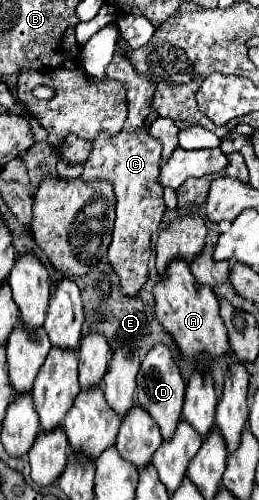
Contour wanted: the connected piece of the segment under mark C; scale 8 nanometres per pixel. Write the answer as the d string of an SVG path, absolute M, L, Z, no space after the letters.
M116 48L114 52L114 58L106 68L106 76L116 78L126 86L128 118L116 136L108 136L100 132L92 140L92 150L90 150L88 162L84 164L82 178L84 180L104 178L114 184L118 202L116 202L116 224L114 224L114 236L108 250L108 262L114 268L114 272L120 276L120 290L124 294L134 296L146 282L152 234L158 232L162 214L166 210L162 200L162 186L158 182L162 144L158 138L150 134L150 126L158 118L158 112L152 108L156 86L150 78L134 70L134 66L130 64L130 60L124 56L120 48Z

